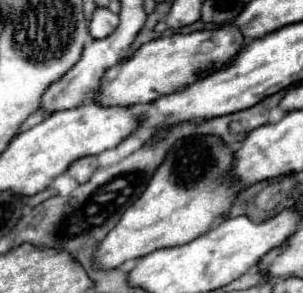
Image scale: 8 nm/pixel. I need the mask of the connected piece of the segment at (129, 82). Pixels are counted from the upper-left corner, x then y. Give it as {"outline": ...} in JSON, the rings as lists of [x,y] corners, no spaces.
{"outline":[[[222,25],[218,29],[202,29],[190,35],[170,35],[154,39],[142,45],[132,57],[122,59],[110,67],[102,81],[94,101],[100,107],[130,107],[138,103],[152,103],[154,99],[180,91],[194,83],[200,75],[226,65],[240,49],[244,39],[234,25]]]}

